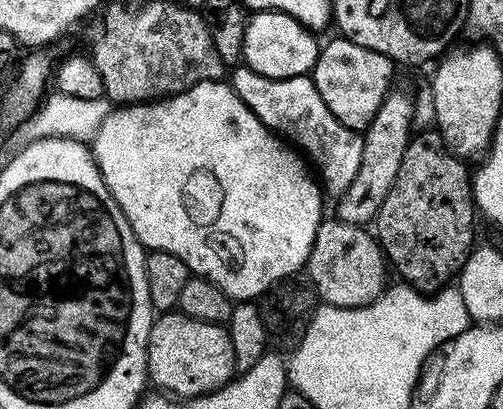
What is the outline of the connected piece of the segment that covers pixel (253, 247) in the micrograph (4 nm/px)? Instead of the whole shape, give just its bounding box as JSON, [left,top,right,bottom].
[89,80,325,301]

